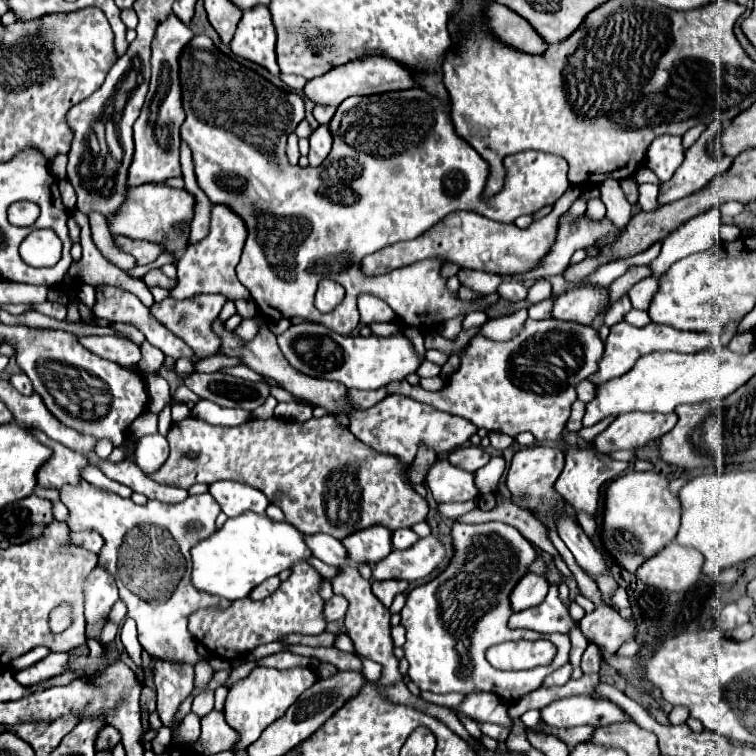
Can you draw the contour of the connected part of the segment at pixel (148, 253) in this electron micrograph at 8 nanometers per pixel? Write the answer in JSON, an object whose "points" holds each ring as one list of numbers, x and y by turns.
{"points":[[113,235,113,241,117,243,117,247,121,247,121,251,133,255,137,265,153,263,165,251,165,247,161,247,159,243,149,243,149,241,141,241,141,239,129,239,129,237,123,237,123,235]]}

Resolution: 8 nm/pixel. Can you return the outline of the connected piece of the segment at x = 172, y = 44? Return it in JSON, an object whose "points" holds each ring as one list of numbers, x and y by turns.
{"points":[[169,15,165,23,159,23,153,43,151,43,151,65,153,77,149,85,149,93,141,115,135,121,135,153,129,165,127,183,129,187,137,187,143,183,165,183,171,177,181,177,179,165,179,127,185,119,181,105,181,87,179,87,179,55,183,47,191,41,193,31,177,19,177,15]]}

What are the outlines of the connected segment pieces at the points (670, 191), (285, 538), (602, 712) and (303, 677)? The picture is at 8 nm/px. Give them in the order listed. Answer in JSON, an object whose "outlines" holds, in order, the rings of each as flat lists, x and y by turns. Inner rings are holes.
{"outlines":[[[711,123,701,137,695,141,695,145,691,145,685,153,685,161,681,163,681,167,675,171,675,175,661,183,659,187,659,205,665,203,673,203,685,195,691,195,695,191,699,191,701,187,705,187,715,175,727,171,733,163,733,159,729,157,713,157,707,149,711,139,721,133,721,123]],[[243,513,241,517,227,519,219,531,193,547,191,583,197,587,197,591,205,591,229,601,245,599,251,589,265,579,279,575,295,561,307,561,309,557,311,551,303,541,303,533,299,533,293,525,285,521,273,523,265,515,257,513]],[[567,697,557,699,541,709,545,723,555,727,575,727,585,723,615,723,615,719,629,719,615,703,599,697]],[[255,667,247,677,231,683,227,689,227,701,225,701,225,721,239,733,239,742,234,750,246,749,255,742,261,733,271,725,273,721,283,716,287,711,291,697,299,697,309,685,317,681,315,671,307,667,295,667,295,669,269,669,269,667],[267,717,267,719,261,719]]]}

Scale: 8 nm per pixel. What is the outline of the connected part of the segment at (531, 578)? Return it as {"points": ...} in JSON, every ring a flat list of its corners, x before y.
{"points":[[533,573,521,577,521,583,517,583,513,595,509,597,513,611,523,611,539,605,545,599,547,591,549,591,549,581,545,581,543,577]]}

